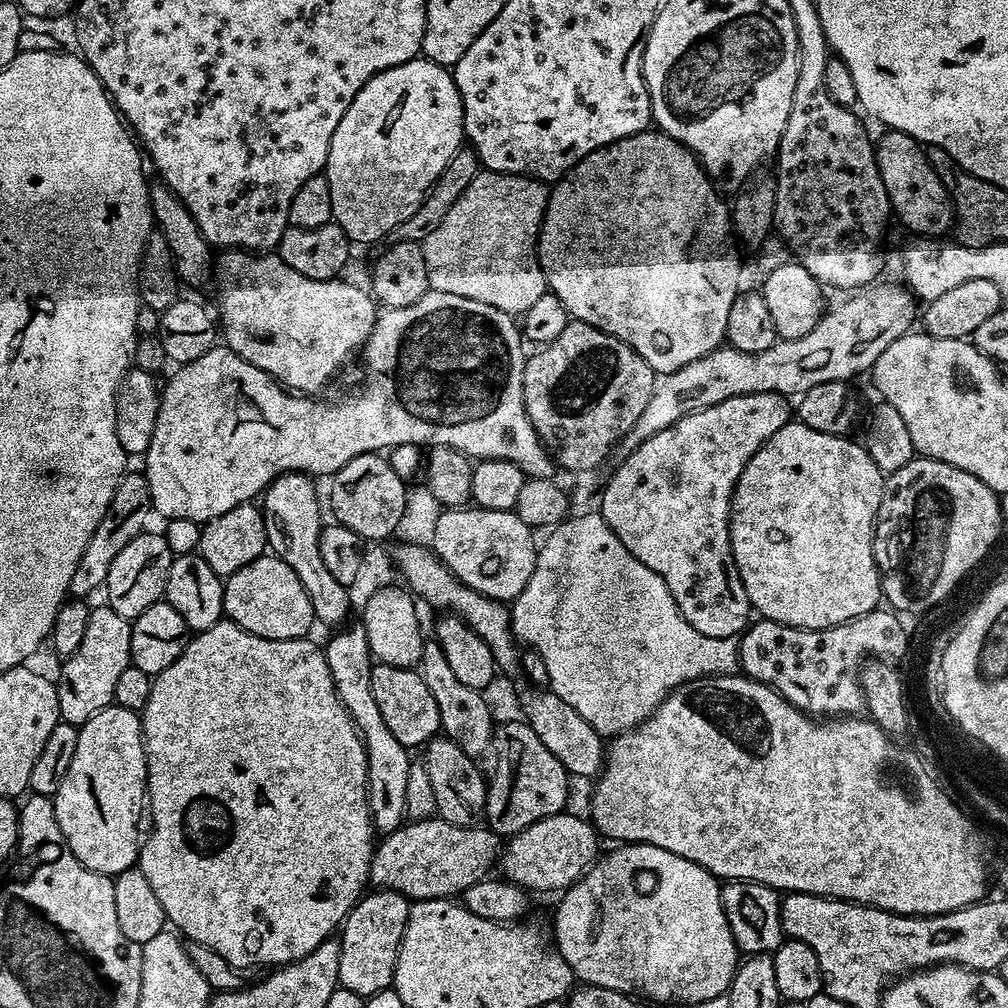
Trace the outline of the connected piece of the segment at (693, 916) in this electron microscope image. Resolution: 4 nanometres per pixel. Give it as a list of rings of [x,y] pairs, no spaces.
[[[624,842],[613,848],[616,848],[613,852],[606,853],[607,851],[605,851],[599,858],[593,860],[592,865],[584,871],[583,876],[575,880],[569,888],[565,888],[559,897],[561,900],[560,905],[556,908],[554,947],[570,966],[573,977],[584,984],[602,986],[606,990],[614,990],[615,992],[639,994],[649,1001],[651,1001],[650,999],[657,1000],[660,1004],[698,1006],[702,1002],[706,1002],[706,998],[718,998],[725,995],[736,973],[738,949],[734,942],[734,934],[730,934],[730,922],[726,922],[726,914],[720,897],[721,881],[702,866],[698,866],[678,854],[670,854],[670,850],[662,850],[662,846]]]

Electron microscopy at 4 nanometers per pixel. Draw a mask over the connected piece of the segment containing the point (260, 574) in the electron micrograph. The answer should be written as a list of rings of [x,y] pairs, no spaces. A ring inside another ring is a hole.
[[[265,554],[224,580],[224,616],[242,630],[271,640],[298,640],[309,635],[316,615],[298,582],[298,574],[276,556]]]

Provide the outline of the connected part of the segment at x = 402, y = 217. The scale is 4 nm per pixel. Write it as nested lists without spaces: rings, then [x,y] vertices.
[[[417,58],[374,74],[374,78],[370,78],[370,82],[366,82],[366,86],[362,86],[362,90],[358,90],[358,94],[354,98],[354,102],[350,102],[346,114],[342,114],[342,122],[338,122],[338,130],[334,130],[334,138],[330,138],[330,150],[322,174],[326,178],[326,182],[330,182],[330,206],[332,207],[333,221],[347,234],[349,241],[355,243],[357,240],[360,244],[376,244],[383,236],[391,237],[394,229],[402,222],[406,222],[406,218],[410,218],[410,214],[414,214],[414,210],[418,210],[418,206],[422,206],[422,202],[432,189],[433,182],[442,174],[442,170],[446,170],[450,158],[454,158],[454,154],[462,147],[465,140],[462,98],[458,94],[456,79],[452,77],[451,71],[445,65],[436,64],[427,58]]]

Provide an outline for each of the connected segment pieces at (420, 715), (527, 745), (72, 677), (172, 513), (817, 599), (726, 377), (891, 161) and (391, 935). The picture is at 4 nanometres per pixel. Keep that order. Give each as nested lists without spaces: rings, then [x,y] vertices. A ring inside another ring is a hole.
[[[379,662],[373,663],[372,685],[374,702],[378,702],[382,719],[386,726],[390,726],[390,734],[394,734],[404,748],[419,749],[441,731],[438,705],[416,668],[391,668]]]
[[[519,719],[512,720],[495,729],[491,738],[490,757],[492,756],[492,773],[486,776],[484,793],[484,815],[487,827],[497,836],[507,838],[516,835],[547,816],[565,811],[568,800],[568,780],[570,774],[542,746],[538,734]]]
[[[101,606],[92,608],[86,622],[86,634],[82,637],[82,646],[74,650],[72,656],[63,661],[60,668],[61,680],[56,684],[60,719],[63,723],[82,725],[98,710],[107,708],[114,701],[114,685],[118,682],[122,670],[130,667],[130,634],[132,625],[122,614],[114,609]]]
[[[430,290],[418,302],[411,306],[398,306],[397,308],[384,308],[377,315],[376,325],[370,334],[368,343],[362,349],[364,356],[364,381],[360,384],[357,392],[348,392],[337,400],[320,400],[324,398],[313,398],[308,394],[297,394],[277,380],[272,379],[268,373],[258,370],[250,362],[246,362],[237,352],[227,346],[211,348],[202,358],[198,358],[189,364],[181,364],[175,369],[176,373],[169,378],[168,384],[163,385],[160,394],[160,409],[158,410],[158,422],[154,426],[154,438],[150,438],[150,446],[147,452],[143,453],[144,468],[142,475],[148,480],[150,486],[150,498],[152,508],[165,521],[186,518],[201,526],[208,521],[218,518],[218,514],[226,514],[226,510],[234,510],[234,506],[255,501],[263,493],[264,489],[286,472],[303,472],[309,477],[325,476],[331,478],[336,475],[346,462],[350,462],[359,456],[369,454],[380,454],[385,450],[398,446],[399,444],[419,444],[425,449],[446,446],[461,452],[463,456],[473,461],[481,460],[505,460],[514,462],[524,471],[528,478],[549,478],[553,475],[554,457],[540,441],[540,436],[534,430],[530,418],[524,409],[524,395],[522,394],[522,374],[524,373],[524,362],[526,359],[525,341],[522,339],[521,329],[518,327],[509,313],[498,310],[486,302],[474,302],[474,298],[462,298],[458,294],[446,294]]]
[[[789,422],[786,426],[779,428],[756,451],[754,458],[750,458],[750,462],[746,462],[746,470],[742,470],[732,495],[732,515],[728,522],[728,529],[730,530],[734,562],[738,566],[742,586],[746,586],[748,603],[755,611],[756,608],[760,611],[759,615],[763,619],[795,628],[829,628],[866,614],[881,603],[880,569],[876,566],[876,555],[872,553],[872,541],[876,516],[880,512],[880,500],[884,497],[885,479],[885,473],[881,472],[875,462],[871,460],[863,443],[855,444],[847,435],[835,436],[822,433],[799,422]]]
[[[873,283],[849,295],[852,297],[842,301],[837,308],[829,307],[818,326],[814,326],[814,330],[802,338],[777,339],[770,350],[757,352],[743,352],[731,346],[721,346],[667,373],[657,383],[638,422],[630,426],[628,433],[616,445],[615,455],[620,458],[628,456],[638,450],[646,438],[654,438],[658,430],[674,426],[674,422],[686,414],[694,414],[706,406],[718,406],[718,402],[726,402],[726,398],[759,392],[778,392],[785,398],[792,398],[792,395],[803,394],[819,383],[848,382],[852,380],[851,376],[859,372],[867,373],[878,354],[882,354],[890,342],[902,338],[915,325],[912,323],[918,320],[918,300],[907,287],[899,283],[880,283]]]
[[[888,130],[883,134],[875,147],[876,165],[895,215],[897,212],[906,227],[928,238],[936,238],[946,231],[950,232],[955,223],[955,205],[952,203],[951,191],[933,170],[919,141],[900,131]]]
[[[372,890],[357,900],[339,933],[340,983],[339,987],[354,990],[365,998],[378,990],[392,987],[392,975],[396,969],[396,955],[404,937],[408,921],[410,901],[401,892]]]

